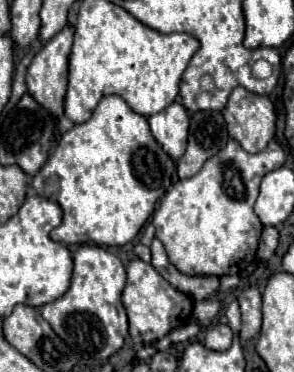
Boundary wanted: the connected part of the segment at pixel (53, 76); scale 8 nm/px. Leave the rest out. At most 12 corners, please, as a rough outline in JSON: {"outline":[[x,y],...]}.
{"outline":[[73,26],[33,58],[29,94],[63,116]]}

